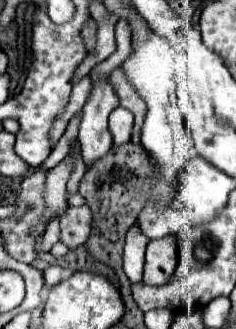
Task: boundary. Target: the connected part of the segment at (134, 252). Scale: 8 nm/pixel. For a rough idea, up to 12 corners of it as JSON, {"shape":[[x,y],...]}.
{"shape":[[138,222],[126,234],[124,272],[142,282],[148,238]]}

